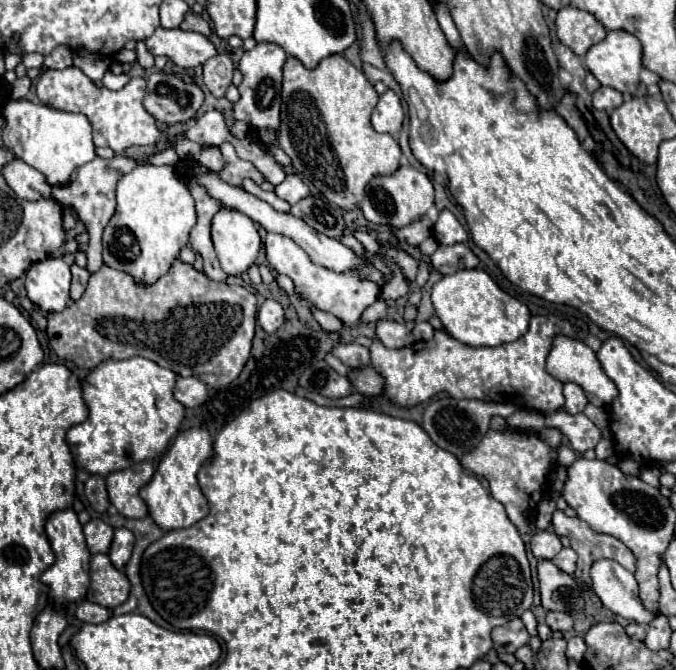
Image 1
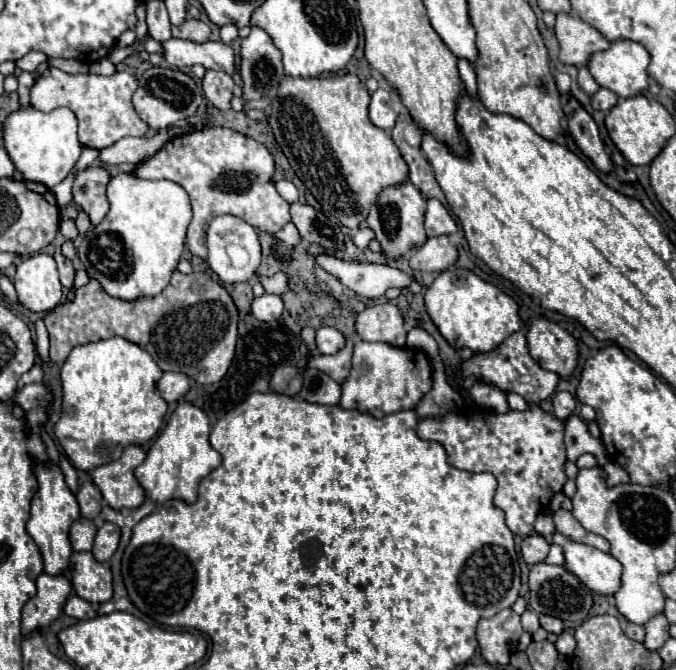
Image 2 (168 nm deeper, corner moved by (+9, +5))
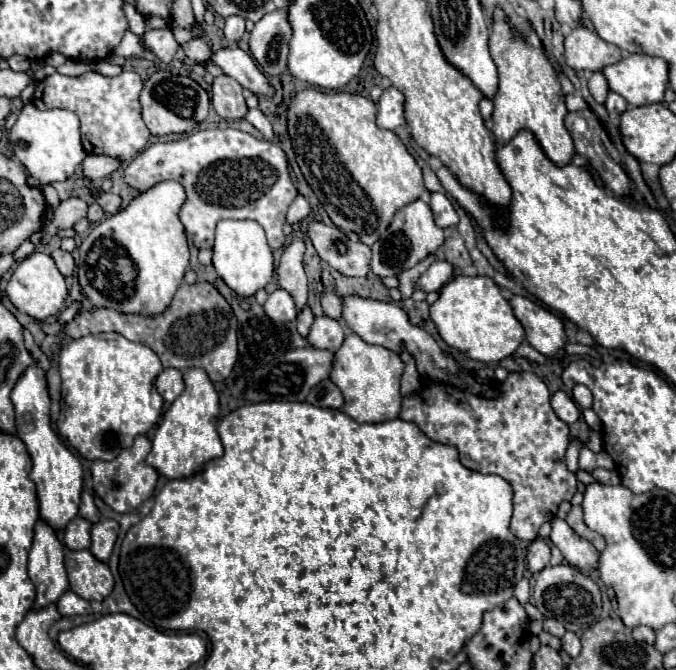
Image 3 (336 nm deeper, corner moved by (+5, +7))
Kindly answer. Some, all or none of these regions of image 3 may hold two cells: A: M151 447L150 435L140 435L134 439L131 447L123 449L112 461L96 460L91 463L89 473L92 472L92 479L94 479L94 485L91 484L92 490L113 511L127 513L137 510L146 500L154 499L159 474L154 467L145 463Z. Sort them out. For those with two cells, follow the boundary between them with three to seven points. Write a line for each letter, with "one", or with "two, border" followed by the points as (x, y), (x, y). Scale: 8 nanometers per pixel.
A: one

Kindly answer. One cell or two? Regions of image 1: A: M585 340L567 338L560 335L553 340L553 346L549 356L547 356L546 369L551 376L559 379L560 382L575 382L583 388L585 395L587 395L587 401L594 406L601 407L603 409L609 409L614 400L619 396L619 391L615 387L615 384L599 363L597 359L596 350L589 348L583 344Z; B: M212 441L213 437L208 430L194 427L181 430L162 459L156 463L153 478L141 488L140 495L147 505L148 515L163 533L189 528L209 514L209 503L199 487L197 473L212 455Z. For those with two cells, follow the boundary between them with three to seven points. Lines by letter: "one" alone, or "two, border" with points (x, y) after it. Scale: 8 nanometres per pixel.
A: one
B: one

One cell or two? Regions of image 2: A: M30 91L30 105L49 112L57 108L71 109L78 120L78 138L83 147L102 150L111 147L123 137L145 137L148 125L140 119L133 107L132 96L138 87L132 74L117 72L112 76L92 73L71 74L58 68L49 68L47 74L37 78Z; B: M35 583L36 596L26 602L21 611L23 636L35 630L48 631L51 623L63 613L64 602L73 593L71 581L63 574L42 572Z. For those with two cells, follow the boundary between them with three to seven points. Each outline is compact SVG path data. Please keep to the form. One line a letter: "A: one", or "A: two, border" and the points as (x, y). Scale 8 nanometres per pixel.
A: one
B: one

